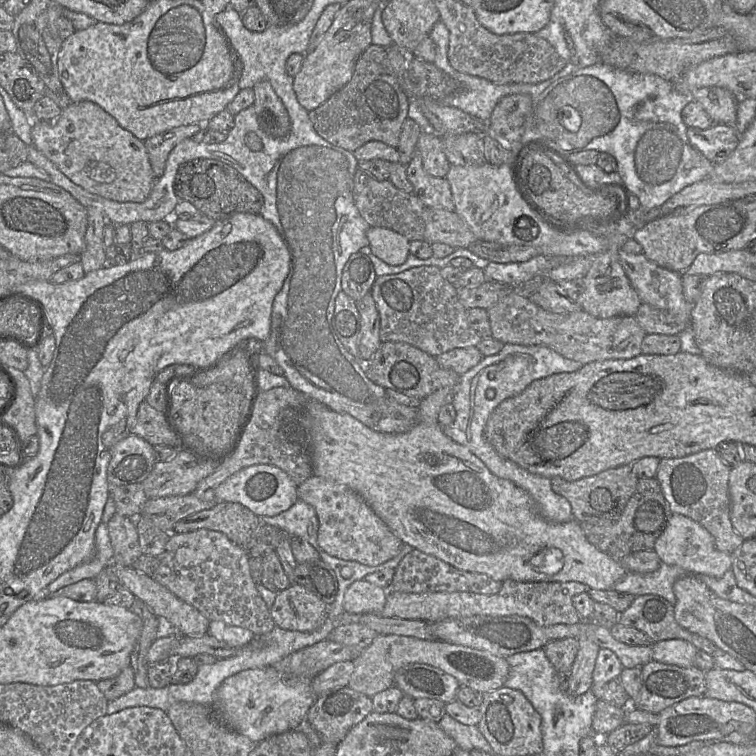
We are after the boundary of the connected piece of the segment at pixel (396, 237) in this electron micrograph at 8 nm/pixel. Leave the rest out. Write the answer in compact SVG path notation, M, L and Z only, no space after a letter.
M370 227L366 236L373 254L389 265L403 264L410 254L410 241L391 229Z

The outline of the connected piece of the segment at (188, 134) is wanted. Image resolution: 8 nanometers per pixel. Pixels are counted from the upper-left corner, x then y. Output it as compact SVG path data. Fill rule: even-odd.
M203 124L179 126L144 141L155 179L164 173L172 149L184 139L192 138L203 126Z

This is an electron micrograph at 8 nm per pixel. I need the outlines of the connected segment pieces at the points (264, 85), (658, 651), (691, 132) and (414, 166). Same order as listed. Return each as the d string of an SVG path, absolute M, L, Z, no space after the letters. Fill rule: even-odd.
M260 81L252 89L255 94L254 107L261 129L273 138L287 138L291 131L289 114L270 82Z
M682 639L663 640L652 645L652 660L680 667L690 667L695 665L697 651L694 645Z
M714 123L708 129L687 128L690 144L700 151L710 162L724 162L737 148L740 134L732 125Z
M417 149L406 166L406 171L408 180L414 187L413 194L425 207L455 211L453 195L447 179L429 175L424 170L421 154Z

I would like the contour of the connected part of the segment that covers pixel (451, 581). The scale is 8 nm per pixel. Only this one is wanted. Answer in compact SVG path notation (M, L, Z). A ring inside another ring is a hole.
M414 549L400 561L395 568L390 585L384 588L405 593L472 592L494 595L500 591L501 587L501 581L493 580L486 574L457 569L435 556Z

